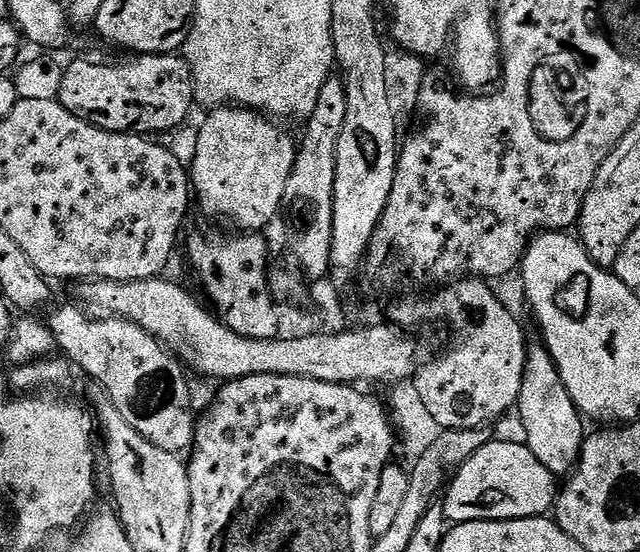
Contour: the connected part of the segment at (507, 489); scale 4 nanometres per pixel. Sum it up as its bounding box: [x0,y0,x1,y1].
[441,439,557,525]

